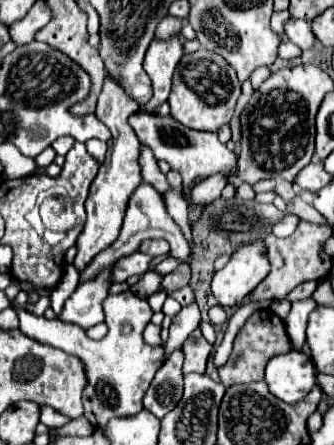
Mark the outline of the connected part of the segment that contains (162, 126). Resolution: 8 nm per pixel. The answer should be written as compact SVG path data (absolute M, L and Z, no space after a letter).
M148 112L132 114L130 126L134 128L140 144L148 146L156 160L166 160L174 170L182 174L182 180L186 184L186 194L190 194L188 186L194 182L194 178L210 176L218 172L228 172L228 182L234 178L236 156L218 140L216 132L198 132L176 122L172 116L158 116L158 114L148 114Z

